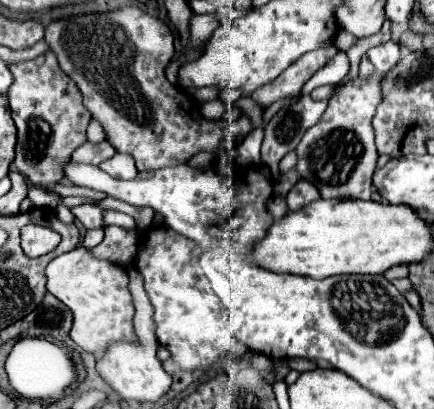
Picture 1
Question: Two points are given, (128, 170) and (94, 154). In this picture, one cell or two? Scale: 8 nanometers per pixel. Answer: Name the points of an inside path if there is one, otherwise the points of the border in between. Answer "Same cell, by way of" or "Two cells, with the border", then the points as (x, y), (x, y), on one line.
Two cells, with the border (99, 166), (100, 163), (107, 161), (108, 159), (110, 159), (110, 157), (113, 157), (117, 152)

